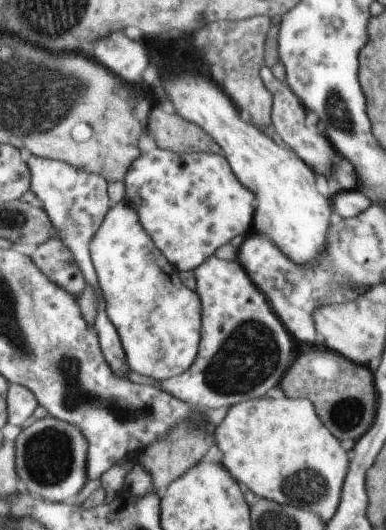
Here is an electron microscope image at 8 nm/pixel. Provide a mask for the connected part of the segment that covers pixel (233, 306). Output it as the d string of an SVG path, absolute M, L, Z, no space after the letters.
M217 257L207 259L194 271L197 290L203 307L203 327L200 353L196 362L185 373L158 381L157 387L171 395L205 409L232 407L241 402L265 397L273 387L278 387L296 356L293 336L272 308L268 296L256 286L244 266L235 261Z

